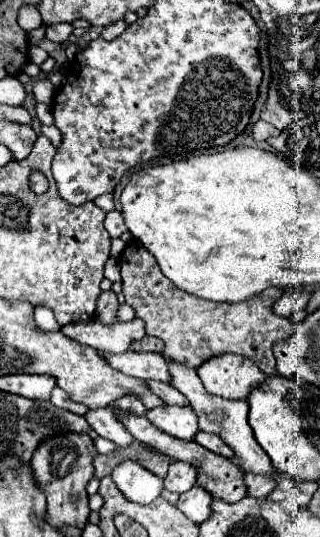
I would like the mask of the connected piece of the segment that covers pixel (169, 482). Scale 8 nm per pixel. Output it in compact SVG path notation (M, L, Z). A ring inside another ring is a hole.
M172 462L168 476L164 478L164 488L170 492L188 492L196 484L196 468L184 462Z

